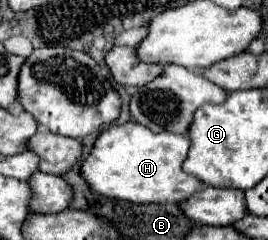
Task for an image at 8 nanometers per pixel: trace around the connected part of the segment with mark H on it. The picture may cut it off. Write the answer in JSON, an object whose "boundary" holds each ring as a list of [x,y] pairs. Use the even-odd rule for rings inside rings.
{"boundary":[[[136,121],[124,125],[112,123],[104,129],[88,157],[80,165],[80,175],[88,187],[110,199],[132,203],[180,203],[202,187],[196,177],[182,171],[182,161],[188,153],[188,137],[176,133],[152,133]]]}

